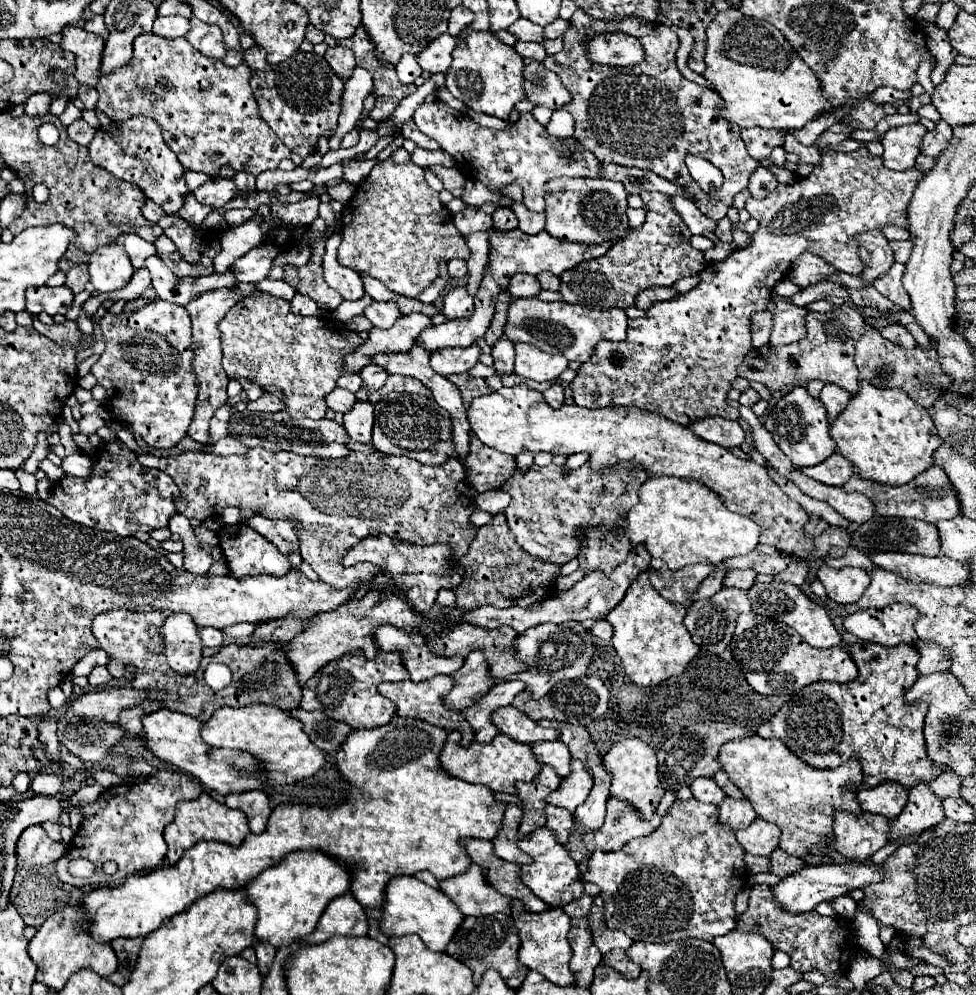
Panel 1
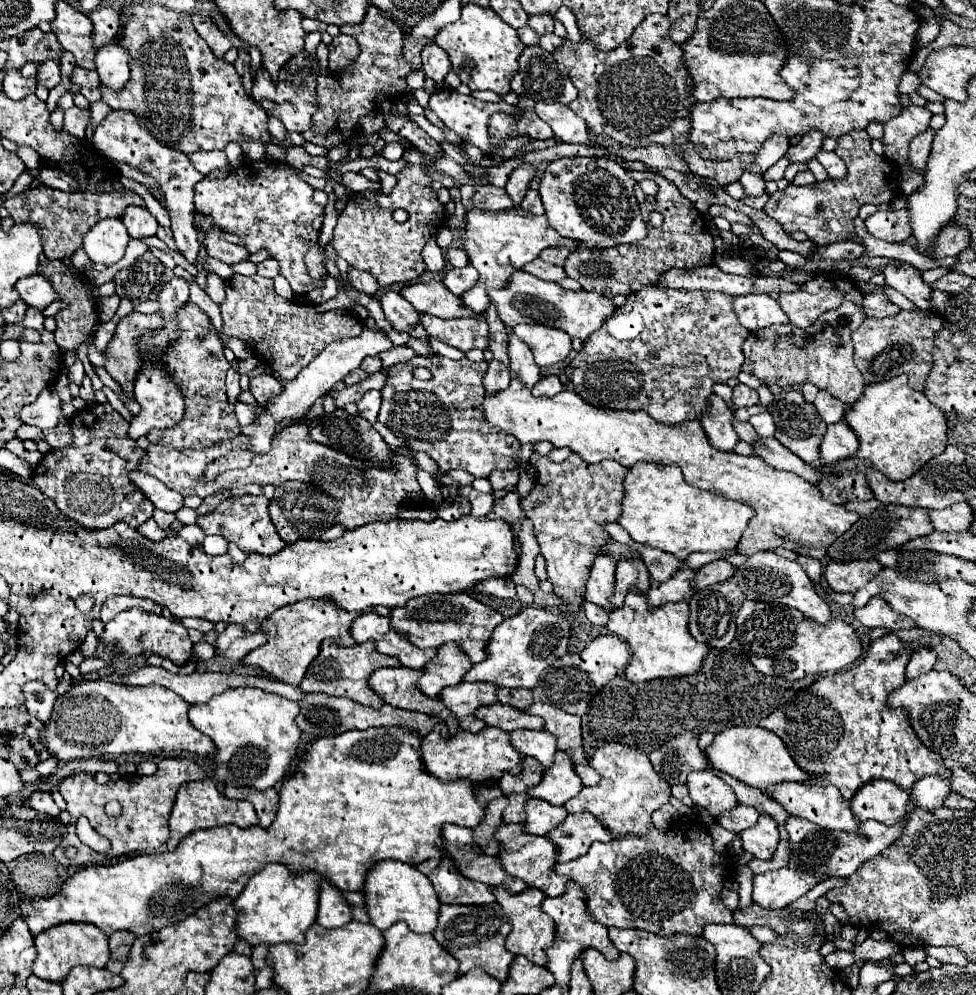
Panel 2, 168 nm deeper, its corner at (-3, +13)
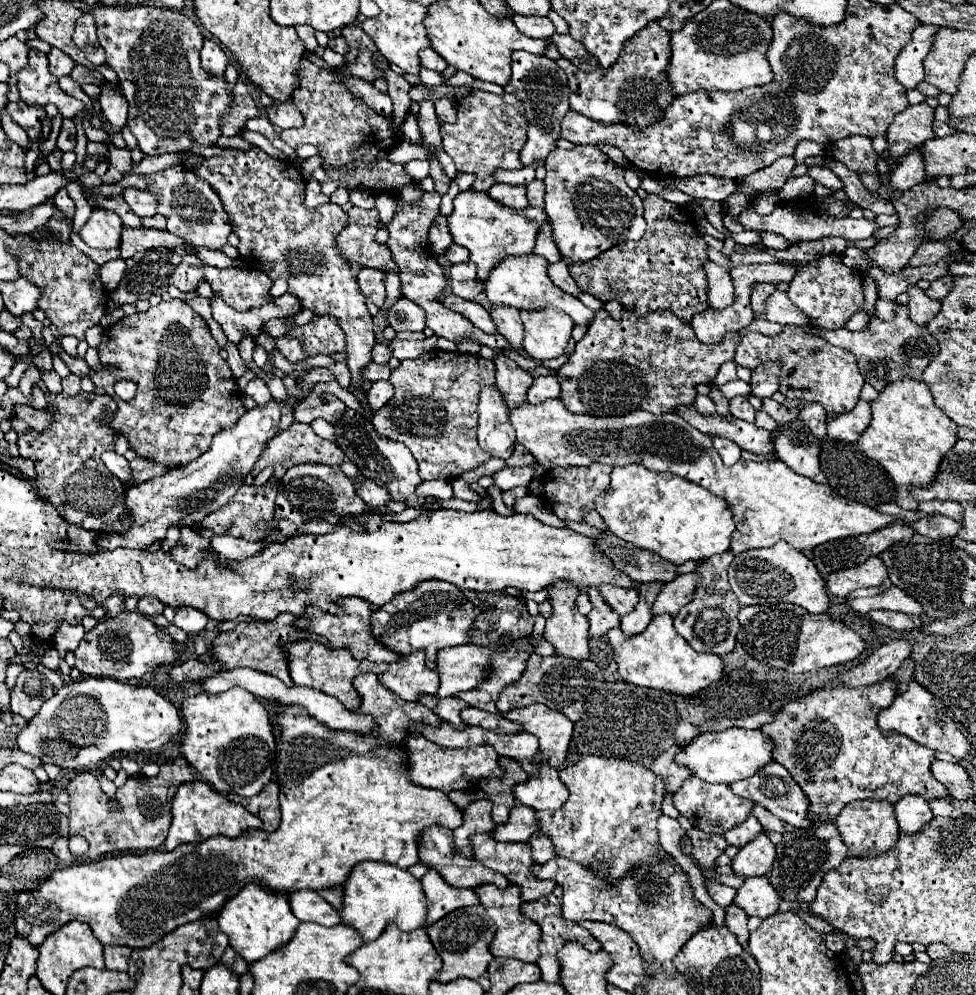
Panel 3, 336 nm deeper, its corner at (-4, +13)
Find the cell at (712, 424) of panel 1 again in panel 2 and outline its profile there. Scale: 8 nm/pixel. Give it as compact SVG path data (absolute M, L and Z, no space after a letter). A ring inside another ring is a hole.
M715 393L708 400L711 408L701 418L701 424L705 426L705 434L715 448L729 452L739 442L739 436L733 428L733 410Z

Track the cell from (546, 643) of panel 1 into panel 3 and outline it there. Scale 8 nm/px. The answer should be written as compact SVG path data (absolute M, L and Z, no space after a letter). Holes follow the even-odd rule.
M506 644L496 646L454 646L436 654L436 672L440 676L440 688L434 696L454 696L464 690L476 688L488 674L488 660L494 652L504 650Z

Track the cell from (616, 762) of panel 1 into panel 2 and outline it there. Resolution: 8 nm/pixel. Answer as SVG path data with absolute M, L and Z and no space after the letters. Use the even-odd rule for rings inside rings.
M607 742L589 758L589 764L601 774L601 784L593 788L583 788L573 796L565 808L567 812L591 812L601 818L601 822L619 838L621 834L637 832L643 834L651 828L651 814L669 802L671 790L663 778L653 770L645 752L639 752L635 746L621 742Z

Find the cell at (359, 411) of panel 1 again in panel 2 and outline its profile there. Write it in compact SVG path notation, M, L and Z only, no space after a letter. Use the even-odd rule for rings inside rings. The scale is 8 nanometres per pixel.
M369 390L365 392L365 396L357 402L359 414L369 420L371 424L375 424L377 414L379 414L379 406L381 406L381 392L379 390Z

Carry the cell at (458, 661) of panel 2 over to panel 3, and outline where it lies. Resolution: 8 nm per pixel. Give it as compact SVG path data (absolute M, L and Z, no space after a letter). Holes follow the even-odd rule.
M412 652L396 662L390 662L388 672L378 680L402 700L416 700L418 694L434 694L438 690L438 674L424 666L422 652Z

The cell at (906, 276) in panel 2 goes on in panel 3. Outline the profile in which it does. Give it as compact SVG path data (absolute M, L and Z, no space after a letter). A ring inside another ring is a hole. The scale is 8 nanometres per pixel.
M912 286L908 290L908 296L910 296L908 308L910 308L912 322L924 326L924 324L928 324L940 312L940 302L938 300L930 300L924 294L924 290L920 290L918 286Z

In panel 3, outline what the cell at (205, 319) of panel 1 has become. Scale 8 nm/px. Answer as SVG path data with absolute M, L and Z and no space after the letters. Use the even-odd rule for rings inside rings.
M172 298L168 302L160 302L158 306L150 306L146 312L136 312L132 316L124 316L118 324L104 328L102 342L98 346L100 354L100 370L90 368L90 380L104 394L112 396L118 404L118 410L112 416L104 416L106 424L112 424L112 432L122 434L130 442L130 450L134 450L142 458L150 458L162 466L188 464L198 458L212 442L212 436L240 420L246 408L242 404L242 392L226 364L220 356L220 346L212 338L208 324L202 316L198 316L186 302ZM106 364L118 364L118 370L110 372ZM118 380L132 380L136 384L136 396L128 402L120 400L114 394L114 384Z

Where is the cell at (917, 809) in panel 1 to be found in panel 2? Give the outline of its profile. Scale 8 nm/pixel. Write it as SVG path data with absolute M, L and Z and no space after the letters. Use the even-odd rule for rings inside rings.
M915 800L909 802L907 814L893 826L887 826L877 820L867 820L859 828L857 834L849 832L831 832L825 828L819 828L817 824L811 824L809 820L799 820L797 816L791 816L787 820L787 832L789 832L789 842L791 842L791 860L789 866L801 870L801 872L813 872L813 874L827 874L829 878L837 876L851 876L865 860L871 860L885 848L889 848L899 836L903 834L903 828L907 824L907 818L911 812L915 812Z

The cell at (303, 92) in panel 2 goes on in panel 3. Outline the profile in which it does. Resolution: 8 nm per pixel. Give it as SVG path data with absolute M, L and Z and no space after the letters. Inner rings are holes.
M288 100L288 102L282 102L282 104L276 104L274 108L266 108L266 116L268 120L282 128L282 130L288 130L288 128L300 128L304 124L304 118L302 114L296 110L294 102Z

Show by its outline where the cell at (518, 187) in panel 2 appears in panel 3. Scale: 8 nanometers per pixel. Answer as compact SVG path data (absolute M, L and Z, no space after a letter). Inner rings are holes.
M518 50L512 54L512 76L504 86L504 92L514 94L524 104L524 116L528 120L528 142L520 152L522 164L528 166L538 158L546 158L552 150L556 150L556 142L560 140L560 120L570 110L564 70L560 70L558 64L546 56L534 56L530 52Z

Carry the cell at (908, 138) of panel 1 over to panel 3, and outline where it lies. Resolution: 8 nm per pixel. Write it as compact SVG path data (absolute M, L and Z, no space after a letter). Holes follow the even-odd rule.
M922 102L916 106L908 106L904 112L896 114L894 120L888 126L888 150L890 156L902 158L906 156L910 150L914 150L916 146L920 146L924 140L928 138L936 138L934 130L932 130L932 122L934 122L934 110Z

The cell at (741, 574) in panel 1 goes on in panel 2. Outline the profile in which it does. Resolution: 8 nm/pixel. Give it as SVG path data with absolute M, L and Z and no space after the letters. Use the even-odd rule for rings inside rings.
M715 560L703 568L697 570L697 576L693 580L693 586L697 590L703 590L711 584L717 584L717 582L723 582L723 580L731 580L735 574L735 566L729 564L727 560Z

